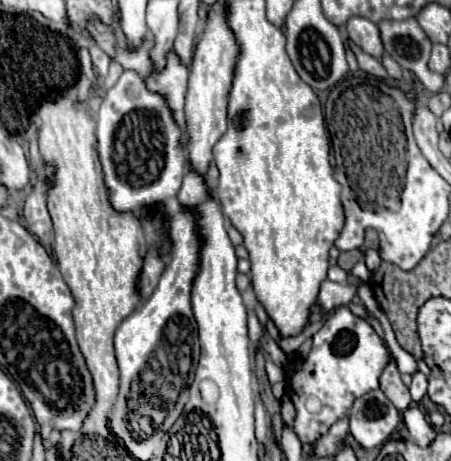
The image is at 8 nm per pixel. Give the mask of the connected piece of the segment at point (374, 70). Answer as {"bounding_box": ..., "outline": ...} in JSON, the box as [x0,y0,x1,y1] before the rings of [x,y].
{"bounding_box":[347,39,387,77],"outline":[[[347,39],[347,43],[349,43],[351,51],[353,51],[353,53],[355,53],[355,57],[357,57],[359,69],[363,69],[365,73],[371,73],[371,75],[375,75],[375,77],[387,77],[387,73],[385,73],[383,65],[379,63],[379,59],[375,59],[375,57],[367,55],[367,53],[365,53],[361,47],[357,47],[351,39]]]}

